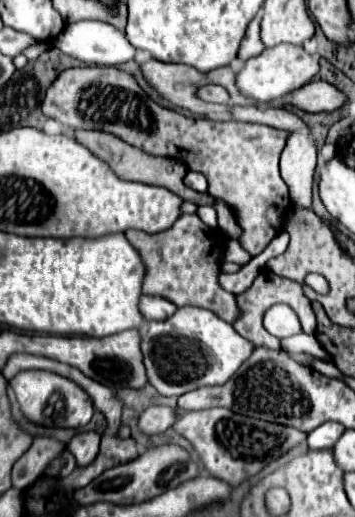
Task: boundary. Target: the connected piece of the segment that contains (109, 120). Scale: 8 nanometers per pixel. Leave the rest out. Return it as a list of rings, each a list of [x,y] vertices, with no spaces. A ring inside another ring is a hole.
[[[77,67],[63,71],[47,89],[43,113],[69,129],[105,131],[149,155],[179,159],[189,171],[203,173],[209,181],[207,193],[233,209],[243,229],[239,243],[251,257],[259,255],[281,231],[281,223],[293,207],[289,189],[279,175],[279,155],[287,139],[285,131],[243,121],[191,119],[163,109],[141,91],[129,73],[115,67]]]

